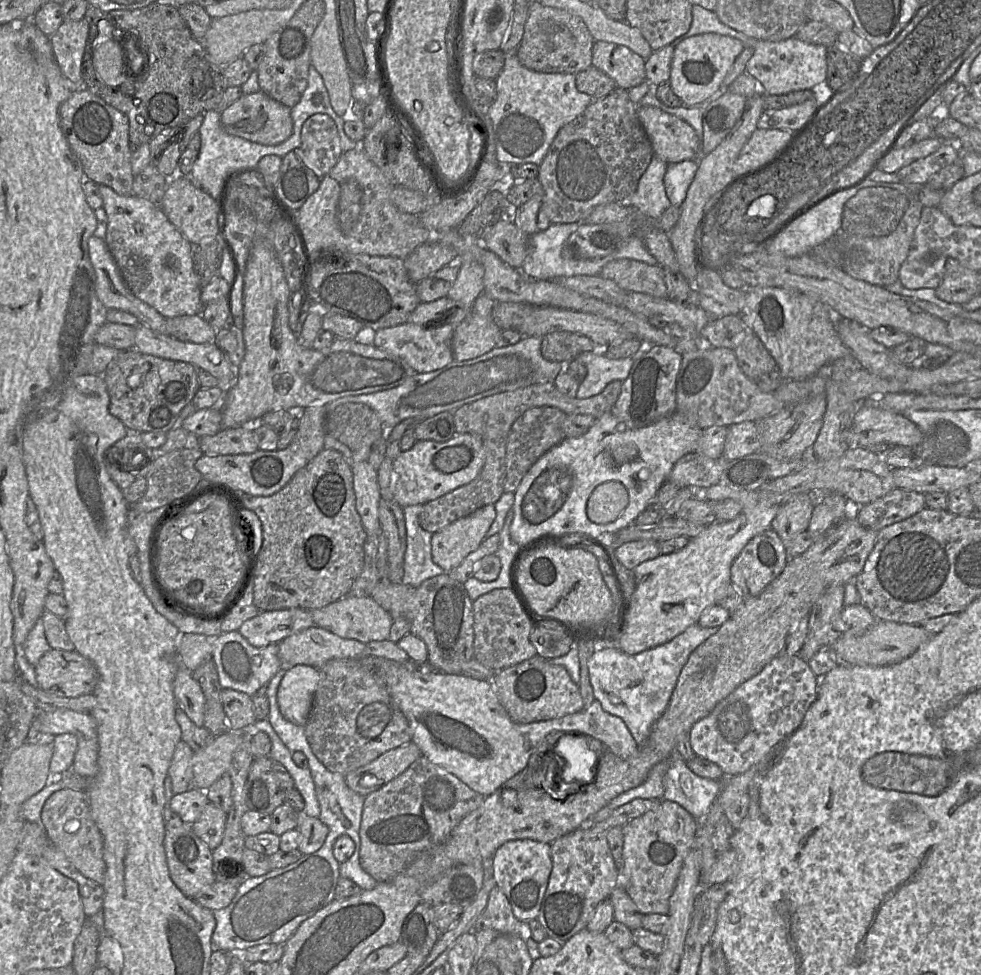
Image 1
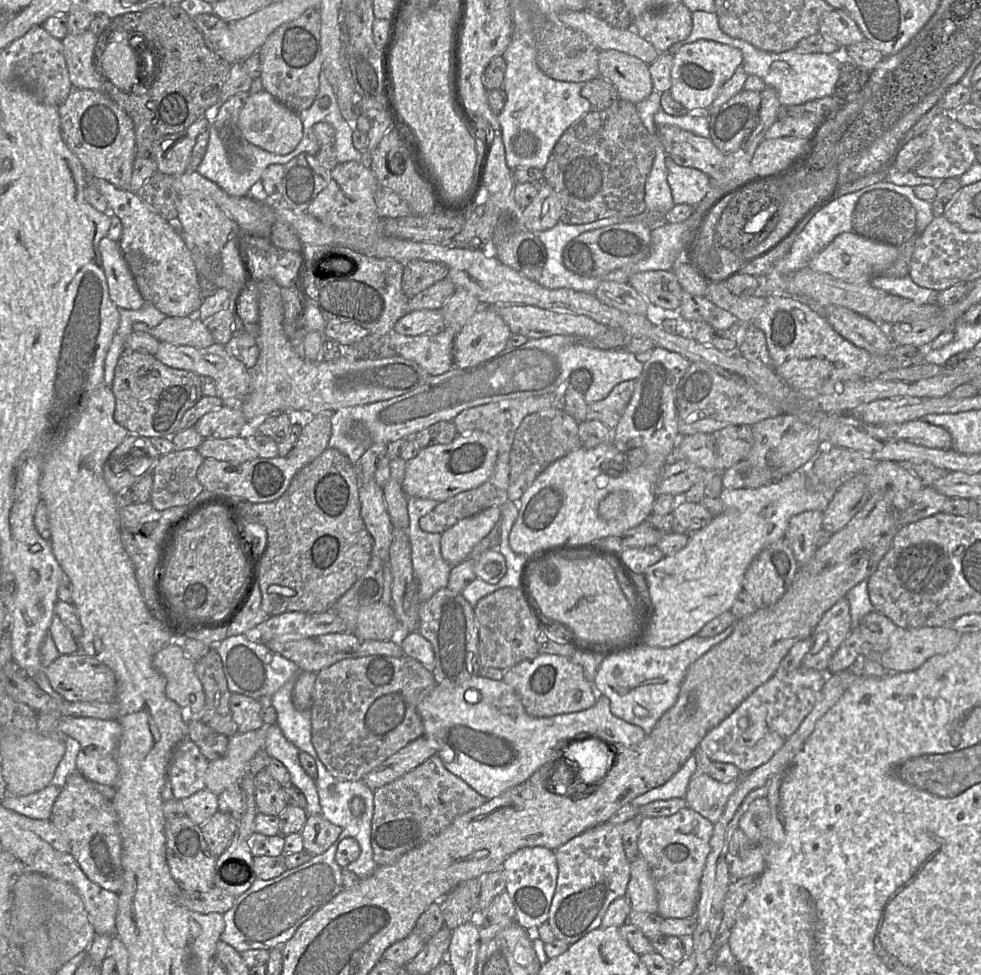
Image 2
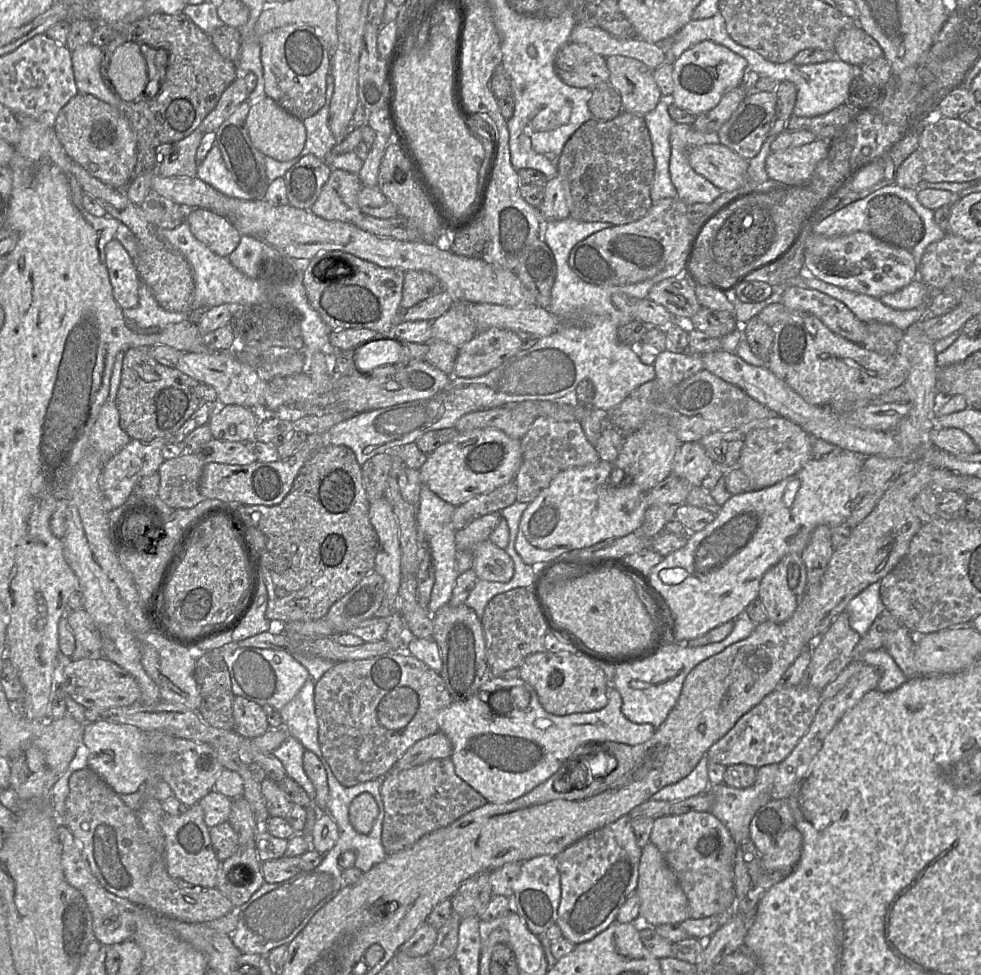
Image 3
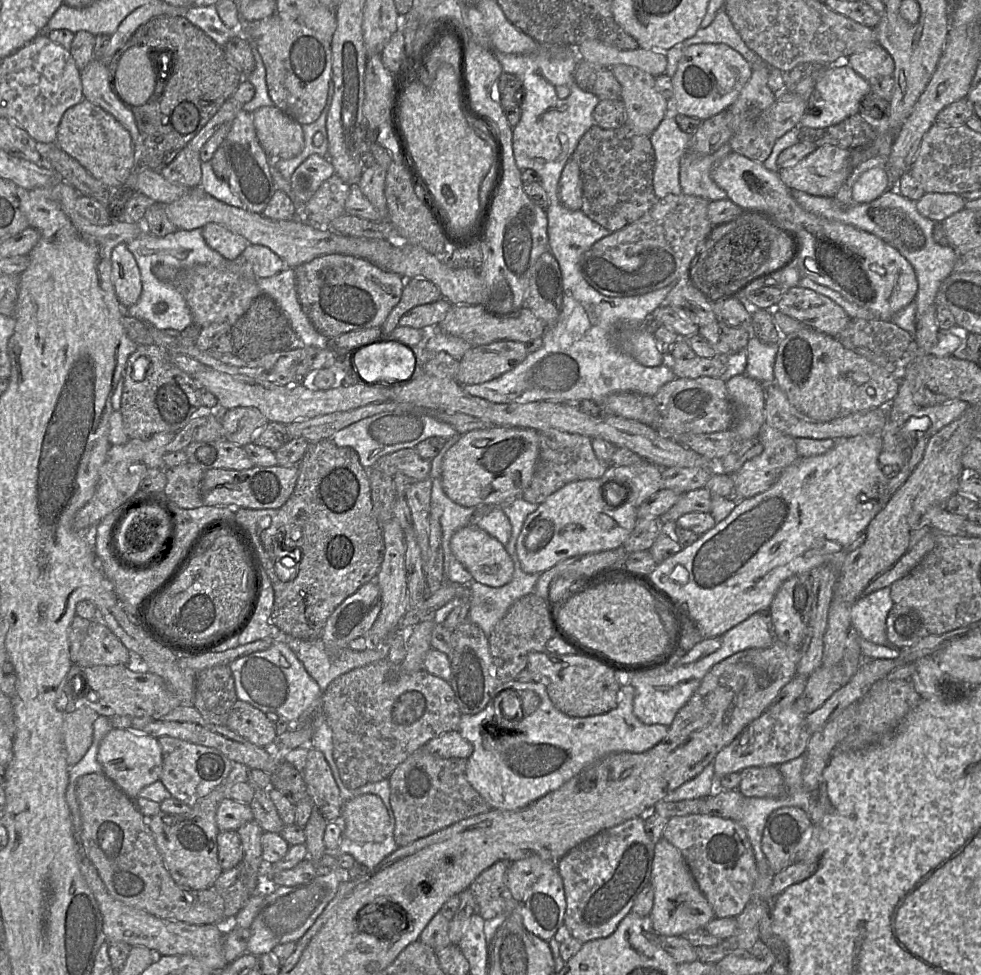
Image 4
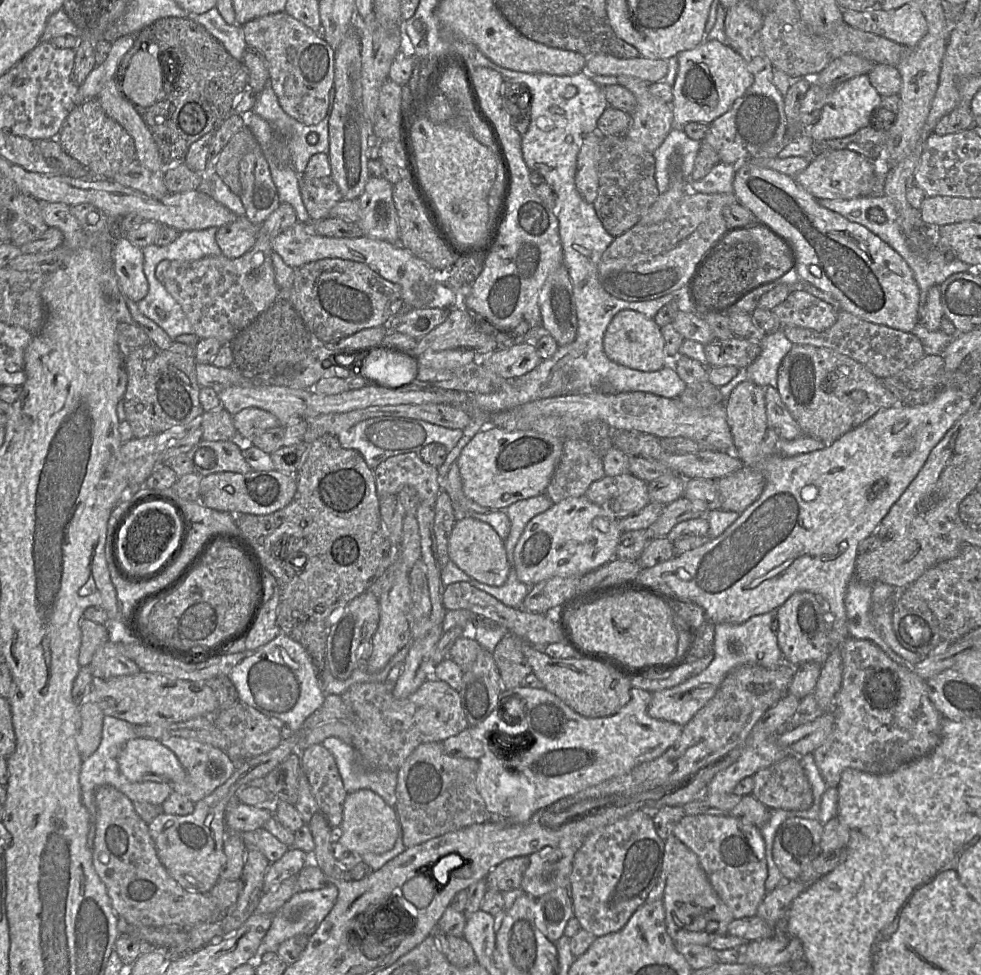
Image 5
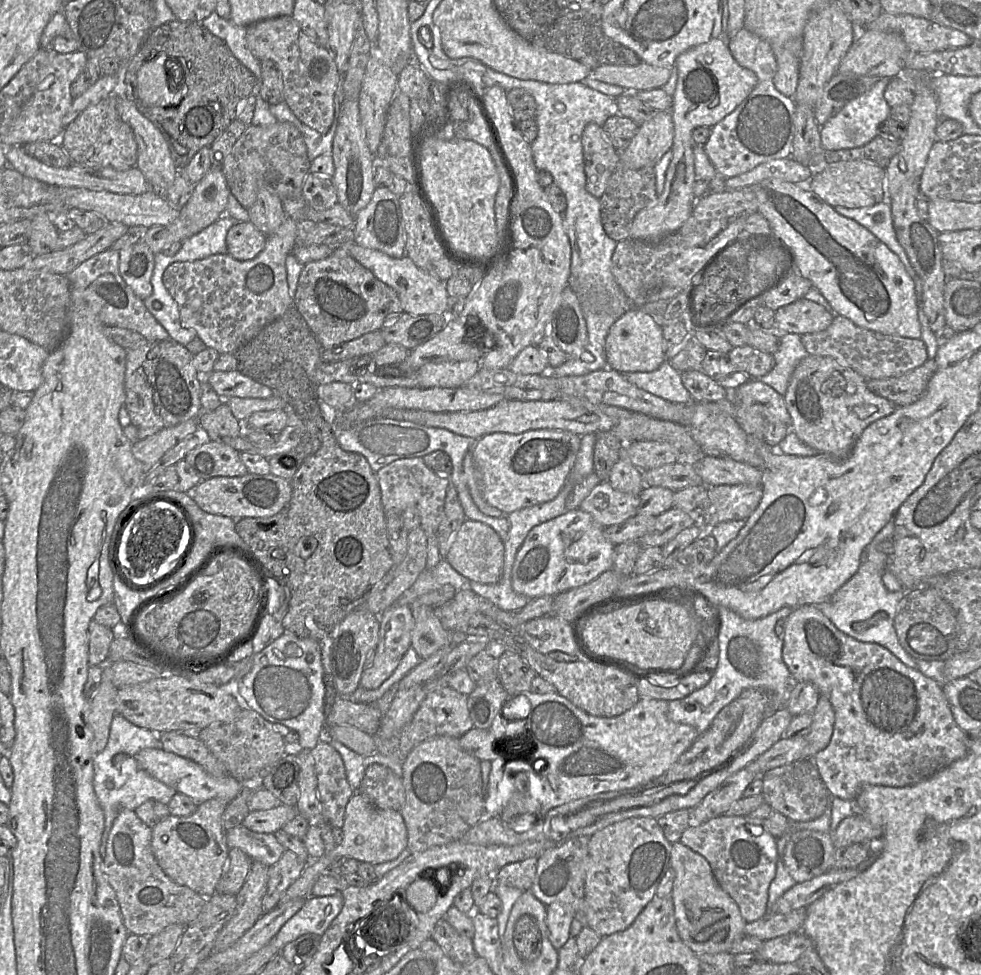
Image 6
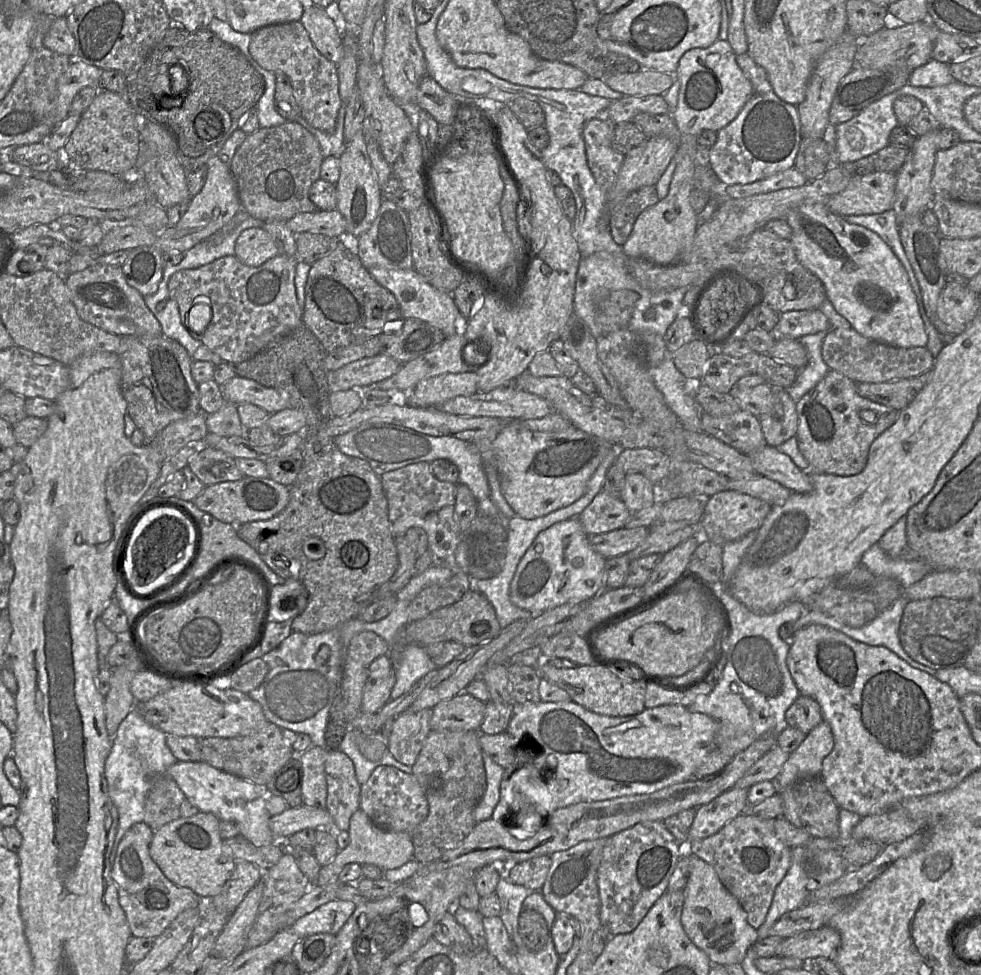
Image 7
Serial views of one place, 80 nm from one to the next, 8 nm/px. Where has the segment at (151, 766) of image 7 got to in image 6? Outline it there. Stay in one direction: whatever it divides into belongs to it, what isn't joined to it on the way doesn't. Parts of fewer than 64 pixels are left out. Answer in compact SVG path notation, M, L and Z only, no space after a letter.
M115 715L111 722L107 745L93 759L93 787L104 811L107 832L121 810L135 811L147 800L156 800L167 805L177 792L138 766L135 755L146 748L162 748L159 734L132 724L121 715Z

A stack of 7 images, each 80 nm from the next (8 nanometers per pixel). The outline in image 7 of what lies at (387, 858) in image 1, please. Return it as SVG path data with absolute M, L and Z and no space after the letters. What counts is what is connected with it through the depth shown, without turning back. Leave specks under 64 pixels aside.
M441 730L430 732L412 767L428 804L427 818L410 834L414 859L431 863L458 847L476 826L474 809L486 788L486 774L479 743L479 731Z

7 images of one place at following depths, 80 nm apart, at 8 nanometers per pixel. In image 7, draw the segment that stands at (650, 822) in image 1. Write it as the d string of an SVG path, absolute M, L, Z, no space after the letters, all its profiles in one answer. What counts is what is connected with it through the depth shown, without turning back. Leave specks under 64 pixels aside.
M739 815L738 817L734 818L730 822L728 822L719 832L716 834L707 837L705 839L701 840L687 840L684 844L681 844L684 846L685 850L690 852L693 855L698 856L702 860L704 860L706 863L710 864L715 872L717 873L720 881L725 886L725 888L739 901L745 912L747 913L747 922L754 927L755 929L759 929L767 916L767 913L769 911L769 908L772 903L774 891L777 887L777 885L783 880L785 877L788 869L790 868L792 864L792 848L787 846L785 843L783 843L775 834L774 828L773 828L773 820L770 818L761 818L757 816L752 815Z

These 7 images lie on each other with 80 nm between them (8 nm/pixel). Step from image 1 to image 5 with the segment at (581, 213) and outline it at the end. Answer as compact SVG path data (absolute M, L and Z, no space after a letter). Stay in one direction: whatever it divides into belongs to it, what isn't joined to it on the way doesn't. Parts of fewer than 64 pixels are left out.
M601 135L598 196L593 202L604 228L613 237L636 225L658 200L654 155L641 144L626 137Z

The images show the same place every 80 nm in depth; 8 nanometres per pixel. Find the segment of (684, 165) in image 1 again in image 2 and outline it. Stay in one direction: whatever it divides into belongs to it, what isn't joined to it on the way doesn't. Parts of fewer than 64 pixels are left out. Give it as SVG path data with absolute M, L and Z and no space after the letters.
M669 157L666 165L674 204L694 206L701 202L710 187L710 178L698 169L678 165Z

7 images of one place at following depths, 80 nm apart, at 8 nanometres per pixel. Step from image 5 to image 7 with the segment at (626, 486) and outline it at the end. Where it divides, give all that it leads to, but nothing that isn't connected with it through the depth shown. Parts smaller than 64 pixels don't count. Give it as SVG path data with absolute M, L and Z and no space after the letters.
M602 489L579 516L585 533L591 537L623 528L632 512L622 498Z

